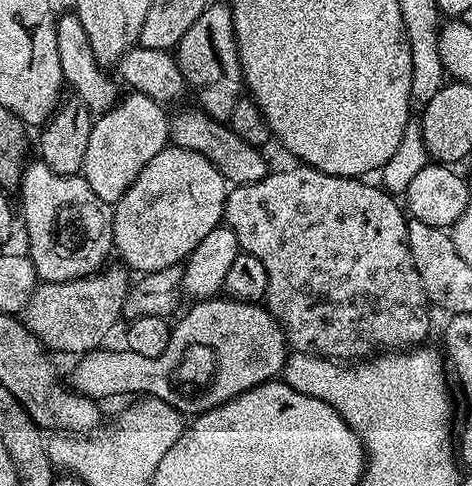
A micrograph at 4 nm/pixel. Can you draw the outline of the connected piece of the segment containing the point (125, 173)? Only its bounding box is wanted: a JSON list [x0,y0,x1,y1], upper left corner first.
[82,93,170,205]

